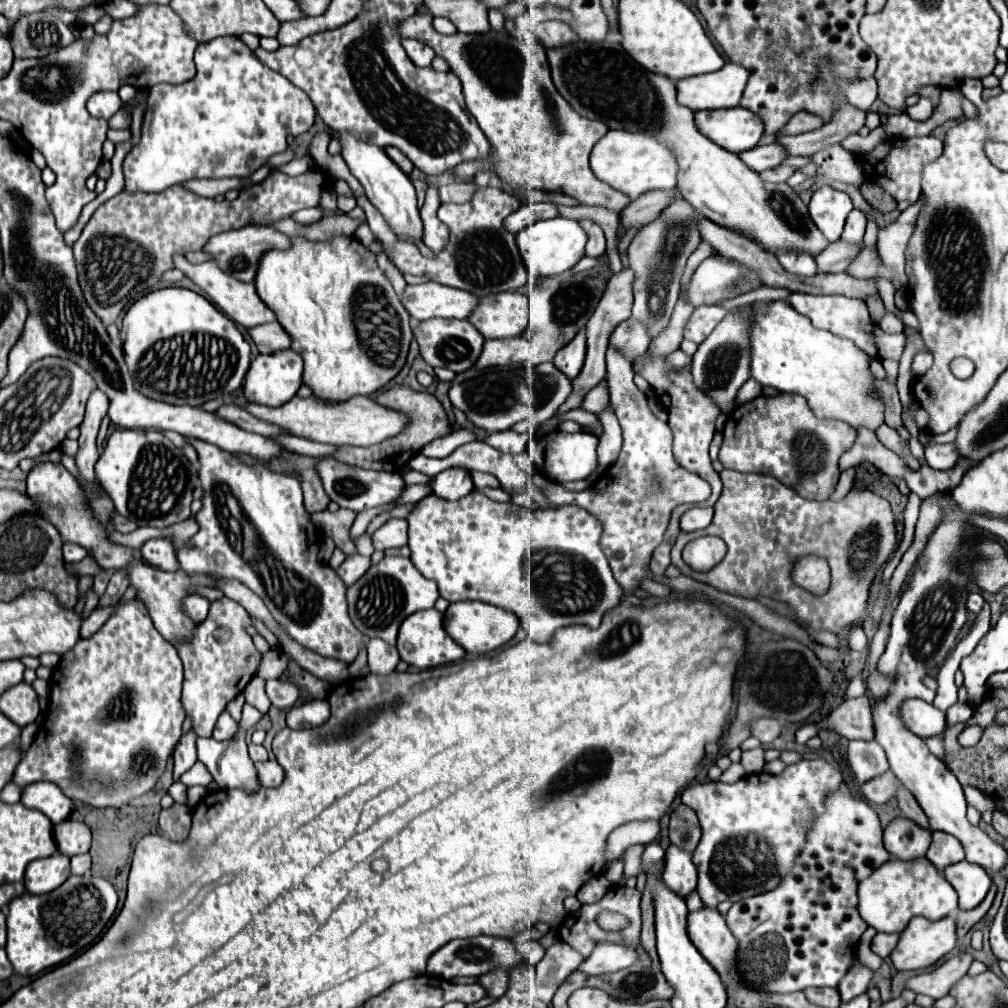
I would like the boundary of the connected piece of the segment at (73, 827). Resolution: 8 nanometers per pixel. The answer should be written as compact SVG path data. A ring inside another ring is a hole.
M65 820L61 824L55 824L53 836L57 842L57 850L65 856L85 854L91 848L91 828L85 822Z

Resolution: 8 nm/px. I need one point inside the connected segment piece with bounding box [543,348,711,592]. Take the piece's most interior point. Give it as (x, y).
(633, 498)

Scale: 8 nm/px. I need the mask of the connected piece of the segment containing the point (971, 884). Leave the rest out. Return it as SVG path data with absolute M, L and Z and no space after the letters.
M967 860L945 868L945 878L957 890L961 910L977 908L991 886L991 876L981 866L971 864Z

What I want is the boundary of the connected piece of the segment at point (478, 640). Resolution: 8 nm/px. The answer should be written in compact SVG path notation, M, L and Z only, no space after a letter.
M479 600L449 604L449 608L445 610L445 616L443 616L443 624L445 624L445 630L449 632L449 636L455 638L455 642L461 644L469 654L485 654L485 652L505 646L517 634L519 626L521 626L519 618L513 612L487 604L487 602L479 602Z

